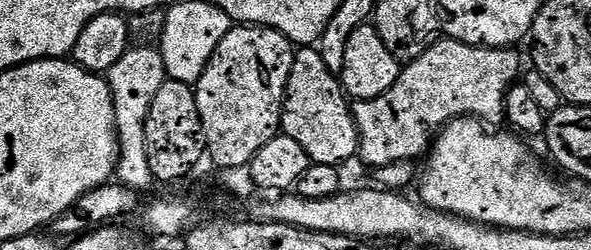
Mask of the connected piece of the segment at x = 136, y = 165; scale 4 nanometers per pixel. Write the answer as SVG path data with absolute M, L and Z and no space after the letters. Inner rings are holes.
M134 46L127 49L116 64L108 71L108 83L113 102L114 129L117 135L116 178L123 186L144 192L148 186L155 185L156 179L148 168L148 152L144 144L144 128L148 108L156 92L167 82L164 62L157 49L149 46Z

